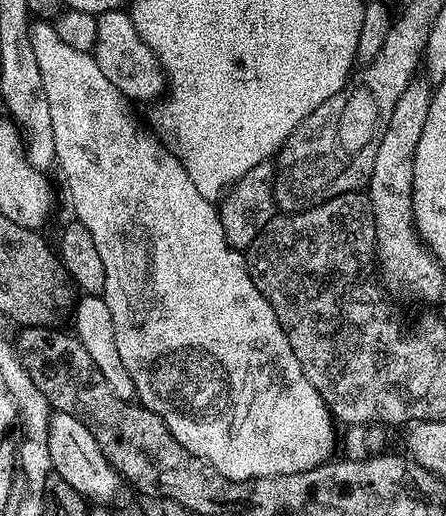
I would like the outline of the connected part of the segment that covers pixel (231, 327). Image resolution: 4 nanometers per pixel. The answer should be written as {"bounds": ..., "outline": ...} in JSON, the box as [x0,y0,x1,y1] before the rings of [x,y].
{"bounds":[29,22,339,480],"outline":[[[37,22],[30,27],[29,37],[31,38],[31,50],[35,50],[35,62],[39,62],[39,74],[43,74],[43,88],[47,94],[47,102],[51,110],[51,130],[55,138],[55,154],[57,159],[55,161],[56,167],[61,167],[61,172],[65,175],[65,184],[69,187],[69,200],[73,203],[73,212],[76,219],[83,225],[87,226],[87,230],[91,230],[91,236],[95,238],[95,246],[99,250],[99,256],[103,258],[105,263],[105,287],[103,295],[107,306],[111,310],[111,318],[113,319],[113,329],[115,330],[115,354],[121,358],[122,364],[126,370],[129,371],[129,376],[133,379],[133,384],[137,387],[140,403],[146,405],[152,412],[158,412],[165,419],[166,426],[171,430],[173,437],[184,446],[187,451],[193,456],[199,457],[200,460],[206,460],[211,466],[215,466],[215,470],[219,470],[219,474],[223,474],[232,480],[253,480],[257,476],[278,476],[279,474],[295,474],[303,470],[311,470],[317,468],[319,465],[326,463],[334,455],[333,447],[338,447],[339,432],[333,429],[335,425],[334,417],[331,415],[330,405],[325,403],[324,396],[317,387],[309,381],[307,374],[303,370],[303,366],[299,362],[299,358],[295,358],[295,350],[291,346],[291,342],[287,342],[287,334],[283,330],[283,326],[277,317],[277,311],[274,310],[267,302],[265,295],[258,290],[253,281],[253,277],[249,275],[249,267],[245,264],[245,257],[236,248],[232,248],[225,240],[223,234],[223,226],[221,225],[221,214],[218,205],[214,201],[203,198],[203,194],[199,194],[199,190],[195,188],[195,182],[191,182],[189,171],[184,166],[180,159],[177,160],[169,152],[164,152],[161,149],[161,144],[149,132],[137,132],[137,124],[133,120],[129,120],[129,108],[127,97],[113,85],[111,78],[107,78],[107,74],[103,74],[103,70],[97,65],[97,59],[93,56],[92,51],[84,52],[77,50],[75,46],[67,46],[67,42],[63,42],[63,38],[59,38],[56,27],[49,22]]]}

